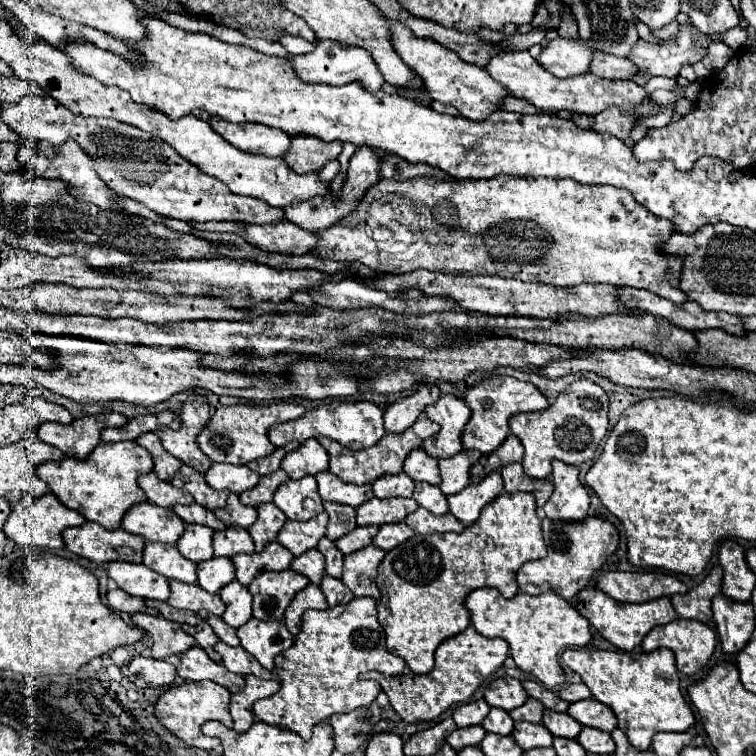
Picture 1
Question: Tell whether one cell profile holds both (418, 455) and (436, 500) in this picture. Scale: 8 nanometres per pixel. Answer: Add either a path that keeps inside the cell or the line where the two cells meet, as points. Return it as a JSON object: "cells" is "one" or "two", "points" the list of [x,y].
{"cells":"two","points":[[415,482],[424,482],[430,483],[430,485],[440,486]]}

